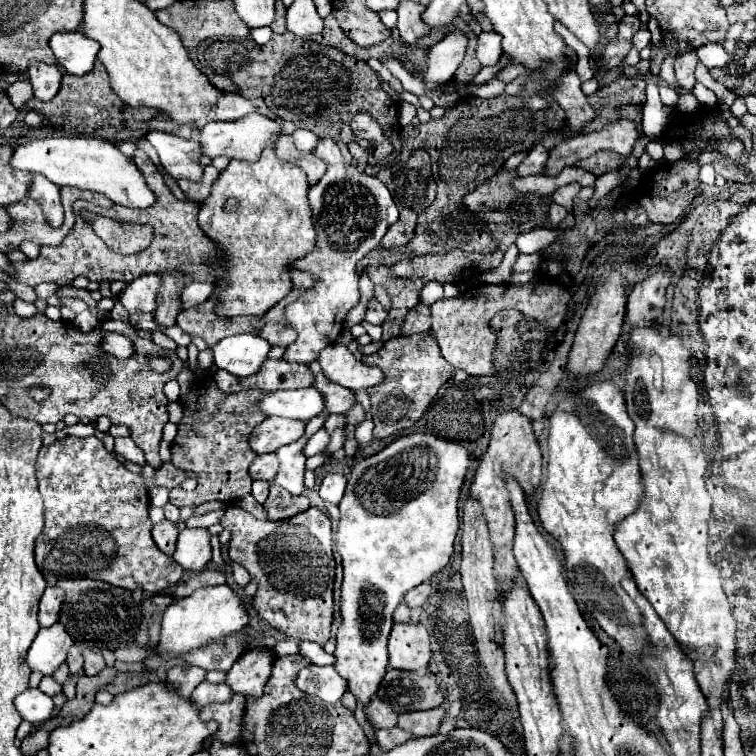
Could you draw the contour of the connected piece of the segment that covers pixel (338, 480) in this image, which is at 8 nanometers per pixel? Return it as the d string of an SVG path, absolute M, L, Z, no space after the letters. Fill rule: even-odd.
M328 474L320 486L320 498L338 504L344 496L344 488L346 488L346 478L342 474Z

